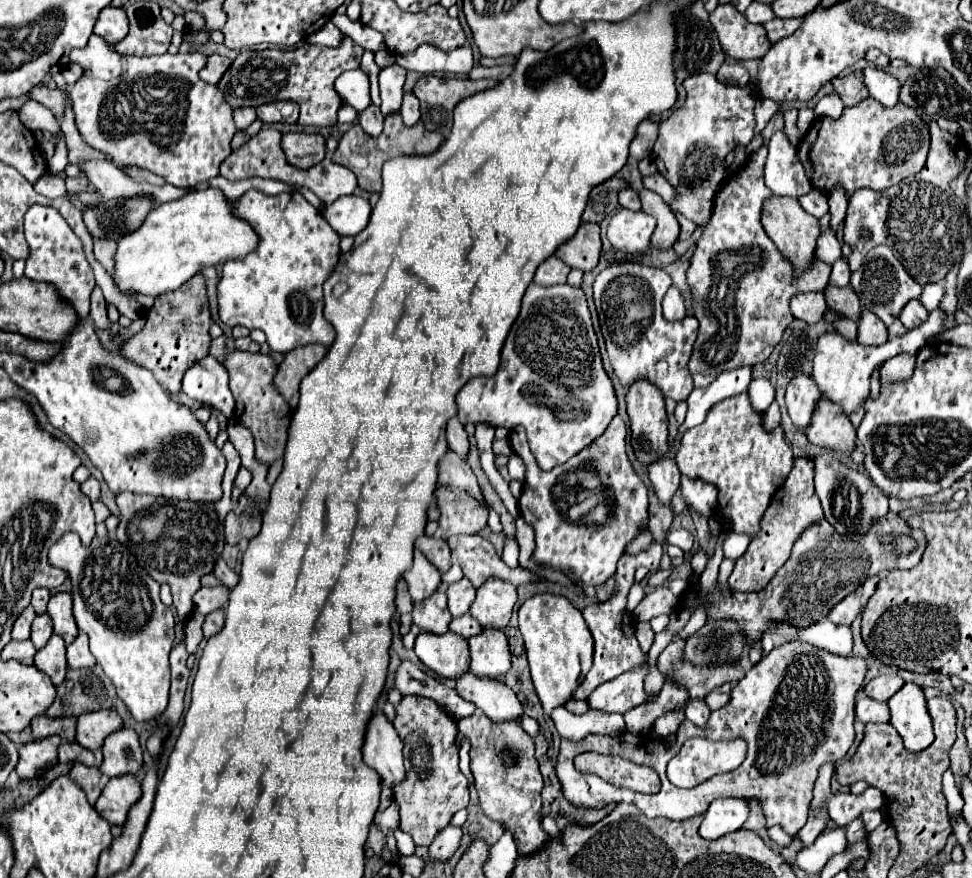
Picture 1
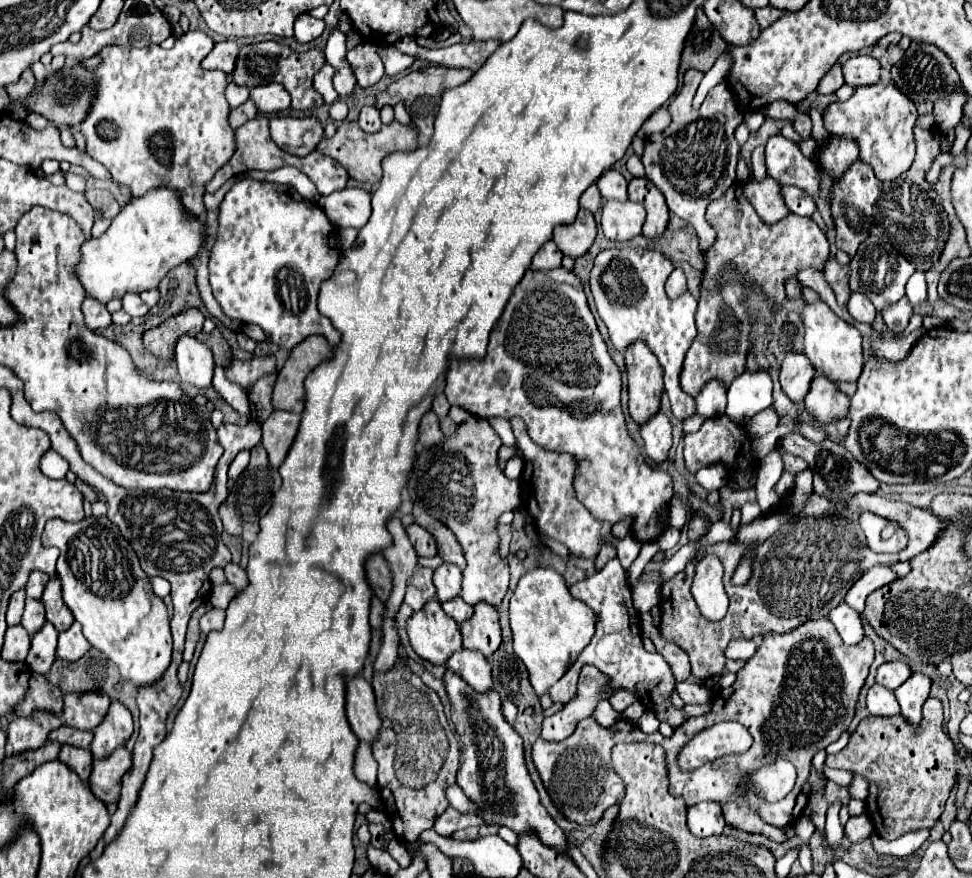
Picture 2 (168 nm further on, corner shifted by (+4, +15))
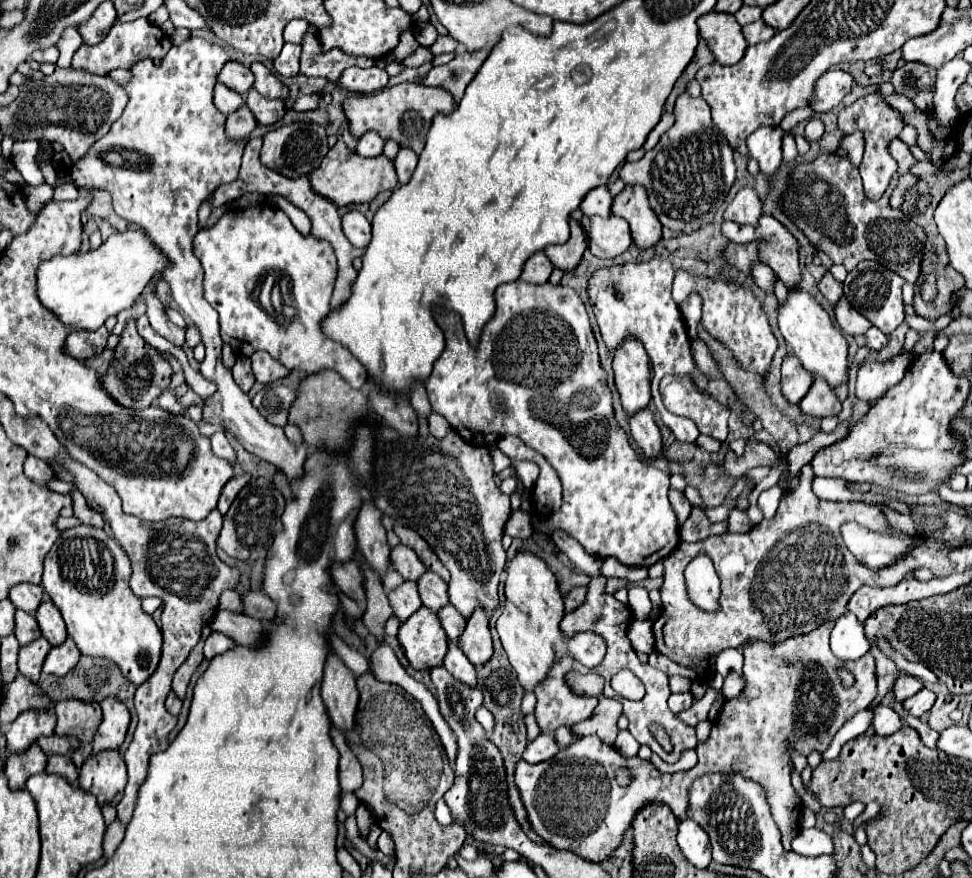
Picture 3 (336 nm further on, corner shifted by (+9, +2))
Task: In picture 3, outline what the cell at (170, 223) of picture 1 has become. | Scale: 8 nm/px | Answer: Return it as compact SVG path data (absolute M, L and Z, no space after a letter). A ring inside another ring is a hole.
M124 231L114 233L108 241L104 241L98 249L88 253L74 253L68 257L52 257L38 267L36 273L36 295L42 305L58 317L70 329L86 329L96 331L104 325L104 321L112 315L118 315L122 309L130 309L134 301L140 297L142 289L150 283L150 279L166 267L166 257L158 251L158 247L150 241L144 231Z

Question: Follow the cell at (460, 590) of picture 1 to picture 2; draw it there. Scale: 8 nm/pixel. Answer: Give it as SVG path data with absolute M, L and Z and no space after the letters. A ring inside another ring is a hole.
M441 564L433 574L433 584L437 588L437 600L447 602L459 596L463 572L455 564Z

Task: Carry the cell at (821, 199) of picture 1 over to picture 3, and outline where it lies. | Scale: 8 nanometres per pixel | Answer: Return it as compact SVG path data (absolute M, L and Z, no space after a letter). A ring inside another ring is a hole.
M762 215L760 223L756 227L752 225L738 225L732 221L724 221L722 223L722 235L728 241L734 243L746 243L746 241L758 241L758 245L762 245L762 249L758 249L762 253L762 261L764 265L768 265L782 281L788 289L798 287L796 283L800 281L800 267L798 267L798 241L788 233L788 229L784 225L780 225L774 217L770 215Z

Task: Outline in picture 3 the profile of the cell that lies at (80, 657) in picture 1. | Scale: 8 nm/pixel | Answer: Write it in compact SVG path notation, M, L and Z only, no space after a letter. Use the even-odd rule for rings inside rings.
M68 637L62 645L52 647L52 651L48 653L48 657L44 661L42 671L46 675L58 675L58 677L62 677L62 675L66 675L78 663L78 659L80 659L80 651L74 645L74 641Z

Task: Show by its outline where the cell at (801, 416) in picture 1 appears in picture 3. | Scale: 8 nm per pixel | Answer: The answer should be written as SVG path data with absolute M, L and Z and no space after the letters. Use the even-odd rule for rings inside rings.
M788 353L782 361L782 393L790 403L800 403L812 385L810 373L798 365L798 357Z

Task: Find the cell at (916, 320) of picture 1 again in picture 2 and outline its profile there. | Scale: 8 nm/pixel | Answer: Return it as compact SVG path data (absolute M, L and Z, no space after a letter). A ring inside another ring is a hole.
M903 296L903 300L891 304L889 308L885 308L883 312L883 320L887 322L887 326L893 330L893 332L903 332L913 316L913 306L909 302L907 296Z

